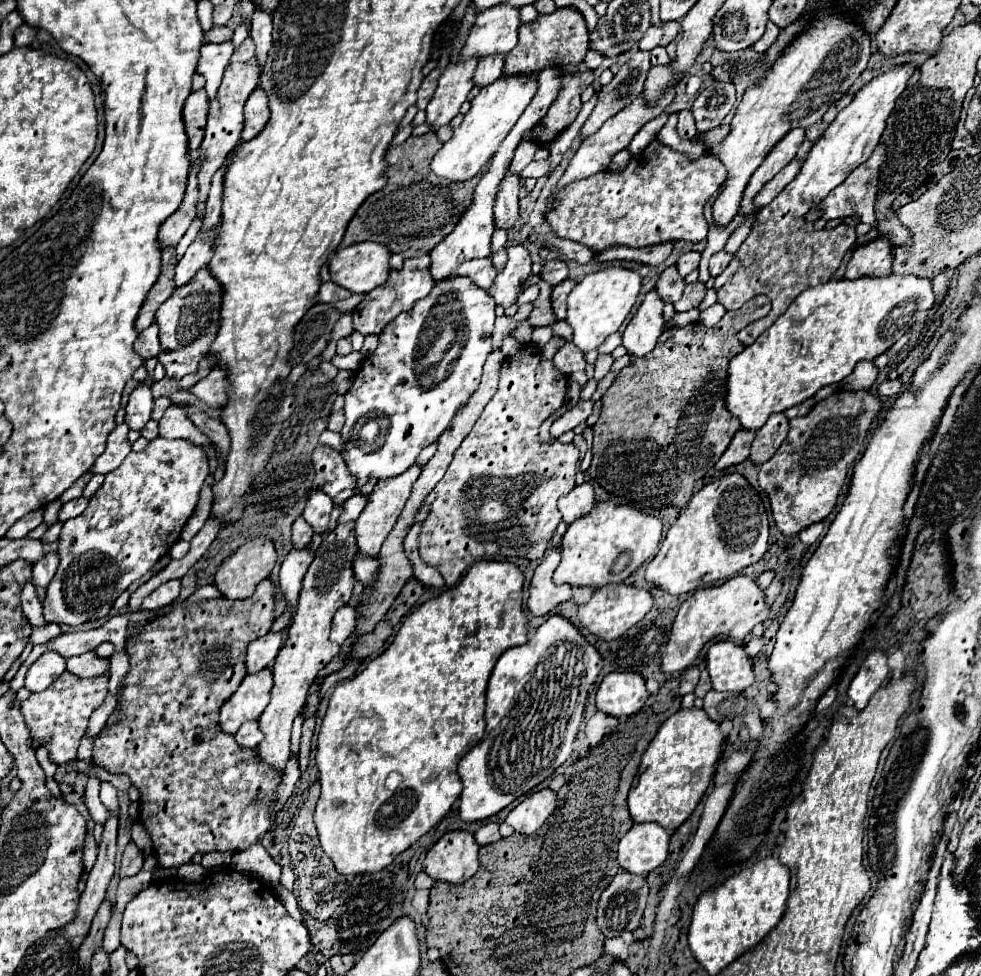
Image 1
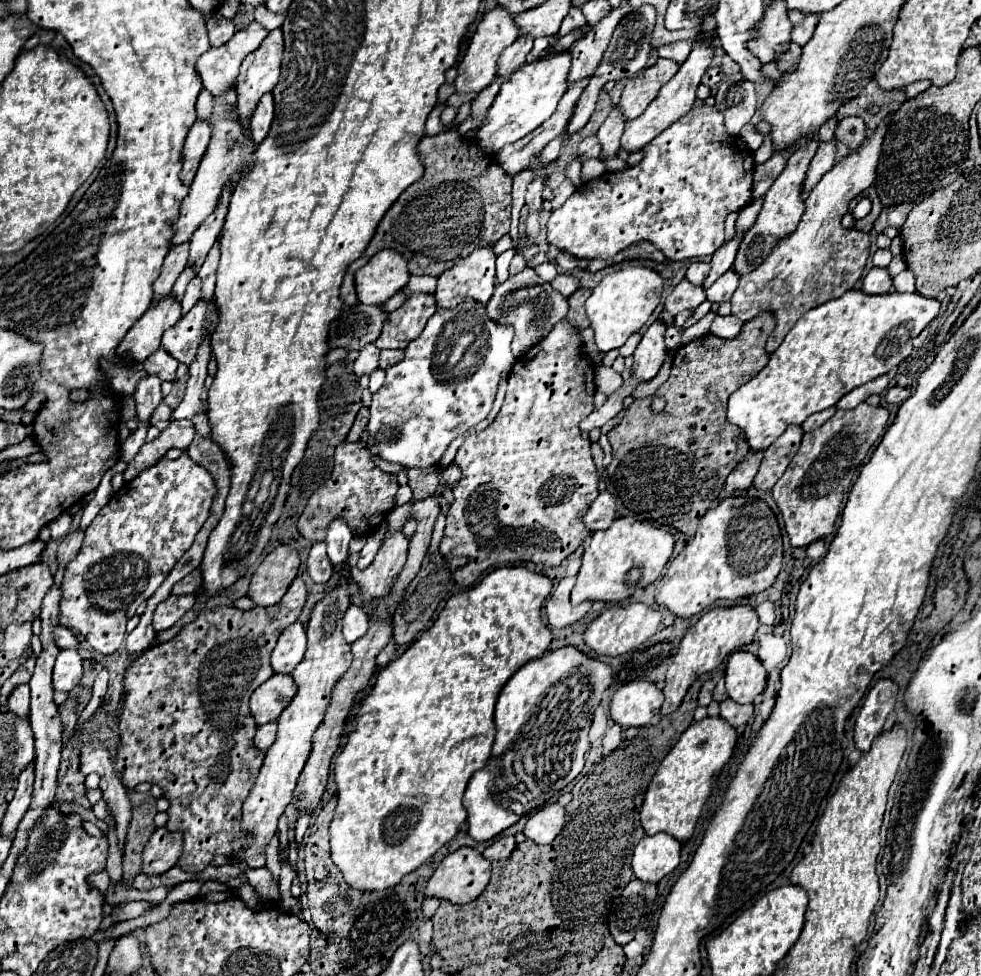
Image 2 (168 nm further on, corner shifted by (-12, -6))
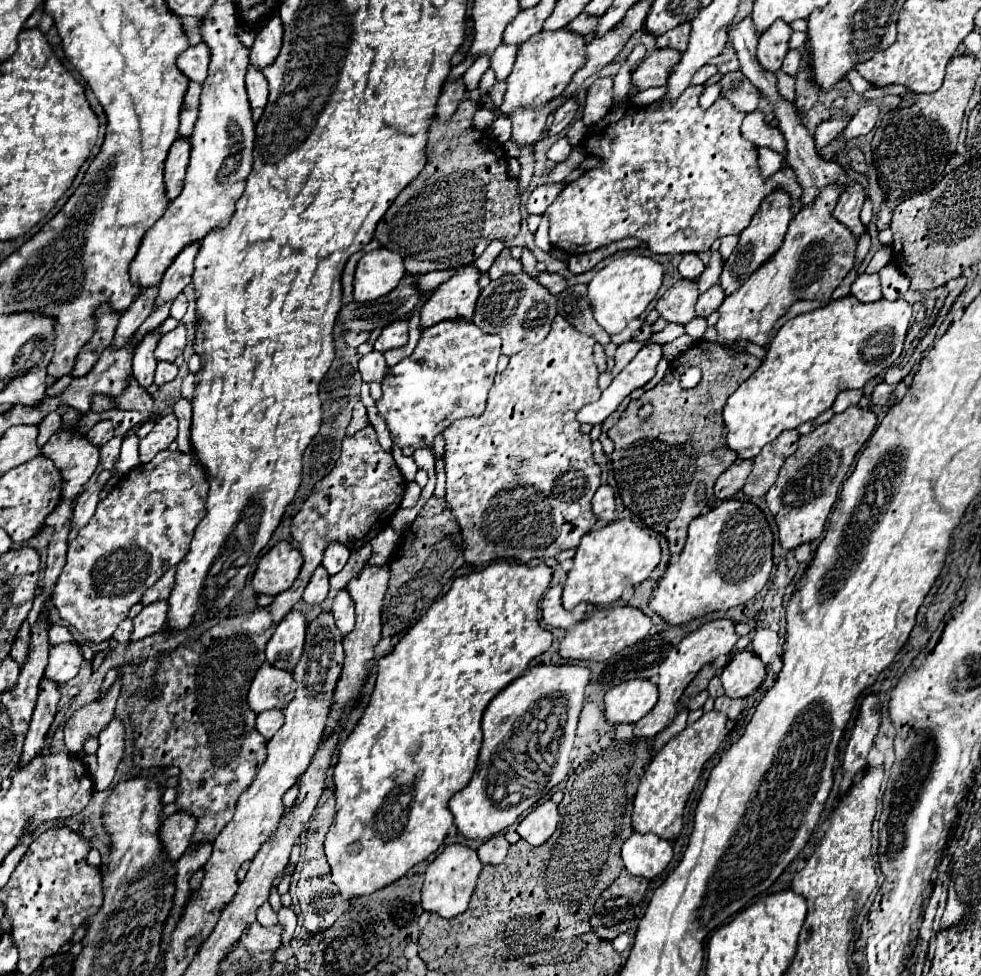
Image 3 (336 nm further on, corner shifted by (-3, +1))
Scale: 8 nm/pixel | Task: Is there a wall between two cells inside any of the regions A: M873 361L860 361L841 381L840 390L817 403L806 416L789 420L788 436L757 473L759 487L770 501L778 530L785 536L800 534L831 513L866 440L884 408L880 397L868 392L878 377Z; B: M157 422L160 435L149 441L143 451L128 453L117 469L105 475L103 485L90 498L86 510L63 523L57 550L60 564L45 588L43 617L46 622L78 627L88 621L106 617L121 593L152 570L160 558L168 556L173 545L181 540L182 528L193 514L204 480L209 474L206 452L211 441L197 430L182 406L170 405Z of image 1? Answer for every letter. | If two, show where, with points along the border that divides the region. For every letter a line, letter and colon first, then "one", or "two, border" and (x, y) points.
A: two, border (840, 389), (854, 390), (867, 391)
B: two, border (159, 436), (168, 439), (184, 438), (196, 444), (205, 452)

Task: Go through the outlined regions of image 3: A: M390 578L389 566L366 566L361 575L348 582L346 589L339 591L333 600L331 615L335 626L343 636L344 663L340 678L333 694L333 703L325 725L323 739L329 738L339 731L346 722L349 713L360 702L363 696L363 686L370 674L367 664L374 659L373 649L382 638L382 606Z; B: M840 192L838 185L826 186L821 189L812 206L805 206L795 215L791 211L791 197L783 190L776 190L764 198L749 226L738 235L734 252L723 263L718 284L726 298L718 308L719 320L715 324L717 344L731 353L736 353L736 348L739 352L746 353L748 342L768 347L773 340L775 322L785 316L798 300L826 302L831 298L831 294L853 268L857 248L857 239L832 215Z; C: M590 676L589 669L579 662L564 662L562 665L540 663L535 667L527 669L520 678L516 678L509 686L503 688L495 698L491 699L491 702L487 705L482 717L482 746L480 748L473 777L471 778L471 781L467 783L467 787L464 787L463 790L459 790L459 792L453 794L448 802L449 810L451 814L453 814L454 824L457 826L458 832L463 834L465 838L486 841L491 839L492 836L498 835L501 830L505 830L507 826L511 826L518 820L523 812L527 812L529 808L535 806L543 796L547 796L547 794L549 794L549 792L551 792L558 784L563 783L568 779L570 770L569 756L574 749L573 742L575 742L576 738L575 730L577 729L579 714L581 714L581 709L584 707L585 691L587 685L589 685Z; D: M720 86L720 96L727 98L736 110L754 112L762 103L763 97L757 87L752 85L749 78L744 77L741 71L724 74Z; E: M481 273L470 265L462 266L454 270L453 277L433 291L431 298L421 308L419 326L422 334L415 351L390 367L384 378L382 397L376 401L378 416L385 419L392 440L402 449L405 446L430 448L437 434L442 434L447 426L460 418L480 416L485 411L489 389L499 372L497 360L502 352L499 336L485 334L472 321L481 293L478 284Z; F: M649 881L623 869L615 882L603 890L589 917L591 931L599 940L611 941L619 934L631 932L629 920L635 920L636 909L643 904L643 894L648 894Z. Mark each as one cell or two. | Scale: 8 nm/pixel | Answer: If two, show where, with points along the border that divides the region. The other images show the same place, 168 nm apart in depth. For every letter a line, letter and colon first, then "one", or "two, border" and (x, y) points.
A: two, border (346, 588), (355, 606), (355, 623), (344, 637)
B: two, border (794, 215), (788, 223), (786, 233), (778, 249), (736, 290), (726, 297)
C: one
D: one
E: two, border (471, 321), (443, 320), (427, 326), (422, 331)
F: one

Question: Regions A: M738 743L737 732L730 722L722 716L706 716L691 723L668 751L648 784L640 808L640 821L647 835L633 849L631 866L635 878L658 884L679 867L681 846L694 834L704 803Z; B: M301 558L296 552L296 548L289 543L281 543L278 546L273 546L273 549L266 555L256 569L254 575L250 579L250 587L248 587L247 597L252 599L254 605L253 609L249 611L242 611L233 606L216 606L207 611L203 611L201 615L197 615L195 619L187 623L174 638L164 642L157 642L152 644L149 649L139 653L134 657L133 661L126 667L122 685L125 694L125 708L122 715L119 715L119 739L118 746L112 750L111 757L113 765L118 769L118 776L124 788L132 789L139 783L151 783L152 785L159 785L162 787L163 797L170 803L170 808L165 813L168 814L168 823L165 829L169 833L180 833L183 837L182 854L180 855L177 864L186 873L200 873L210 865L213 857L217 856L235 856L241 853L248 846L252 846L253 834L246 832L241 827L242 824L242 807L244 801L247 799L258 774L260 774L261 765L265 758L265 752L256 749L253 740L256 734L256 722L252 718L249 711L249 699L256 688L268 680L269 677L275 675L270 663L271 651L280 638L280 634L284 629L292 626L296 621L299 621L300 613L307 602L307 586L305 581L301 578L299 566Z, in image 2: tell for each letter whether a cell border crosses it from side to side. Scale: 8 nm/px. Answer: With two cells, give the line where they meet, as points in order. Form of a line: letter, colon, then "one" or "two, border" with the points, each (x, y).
A: two, border (647, 834), (663, 831), (673, 836), (681, 844)
B: two, border (299, 575), (289, 584), (277, 602), (266, 606), (256, 606)

